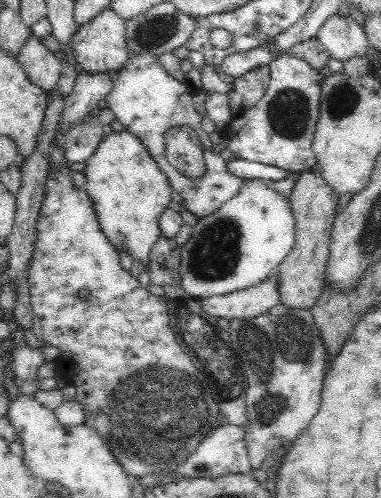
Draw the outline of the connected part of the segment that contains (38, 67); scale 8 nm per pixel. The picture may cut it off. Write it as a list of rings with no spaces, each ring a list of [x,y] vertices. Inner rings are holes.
[[[32,34],[25,41],[17,61],[24,69],[25,76],[33,85],[37,85],[37,88],[51,93],[58,87],[63,65],[35,38],[35,35]]]

